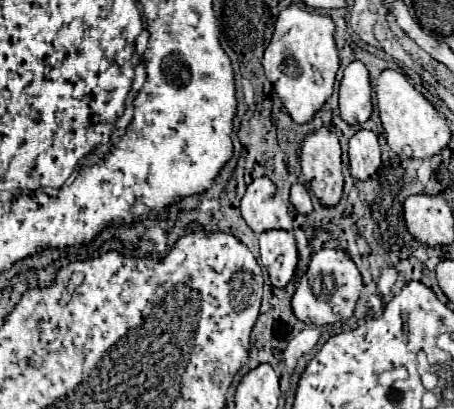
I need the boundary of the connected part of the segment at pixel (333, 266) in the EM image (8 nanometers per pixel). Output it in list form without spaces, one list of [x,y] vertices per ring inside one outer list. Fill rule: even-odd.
[[[320,249],[312,255],[308,271],[296,285],[296,293],[292,297],[292,311],[298,321],[306,325],[330,325],[346,321],[348,317],[352,317],[362,289],[362,275],[346,251]]]

